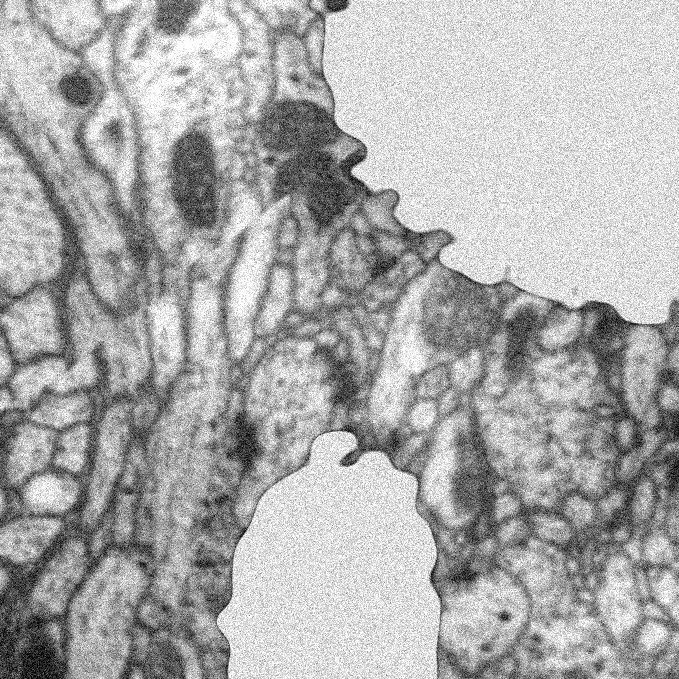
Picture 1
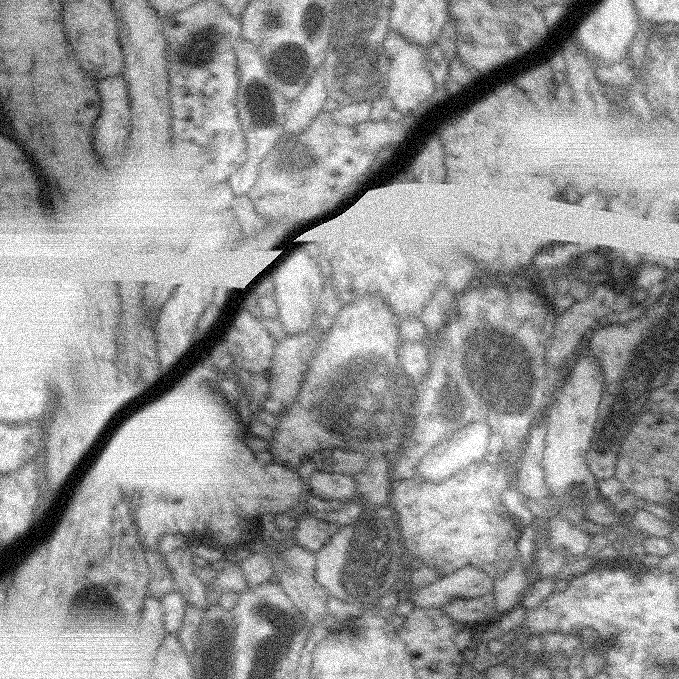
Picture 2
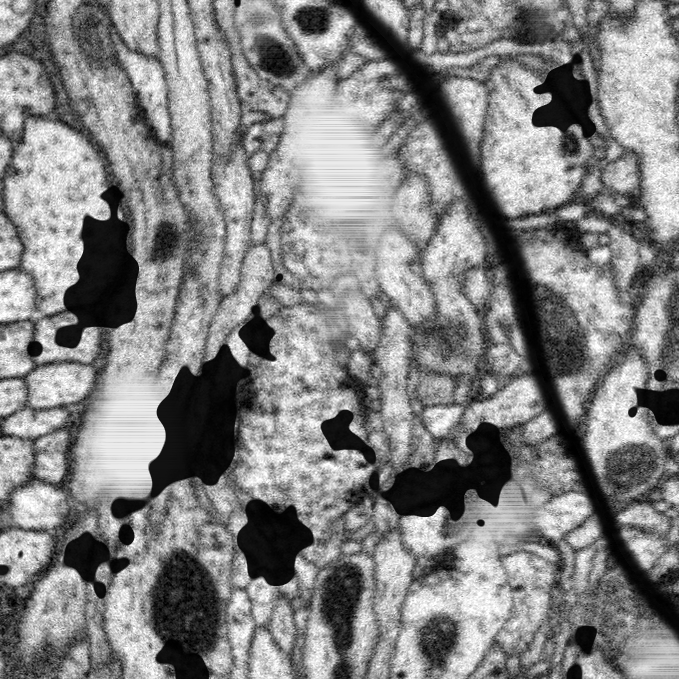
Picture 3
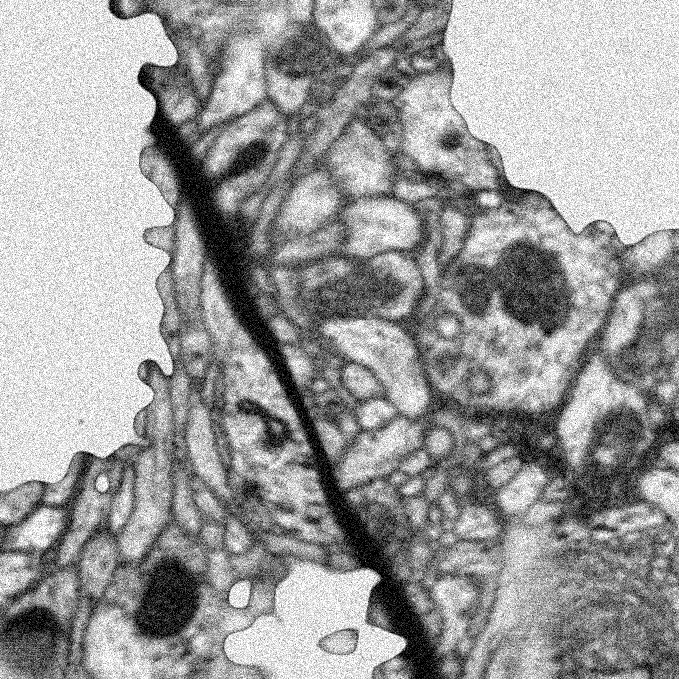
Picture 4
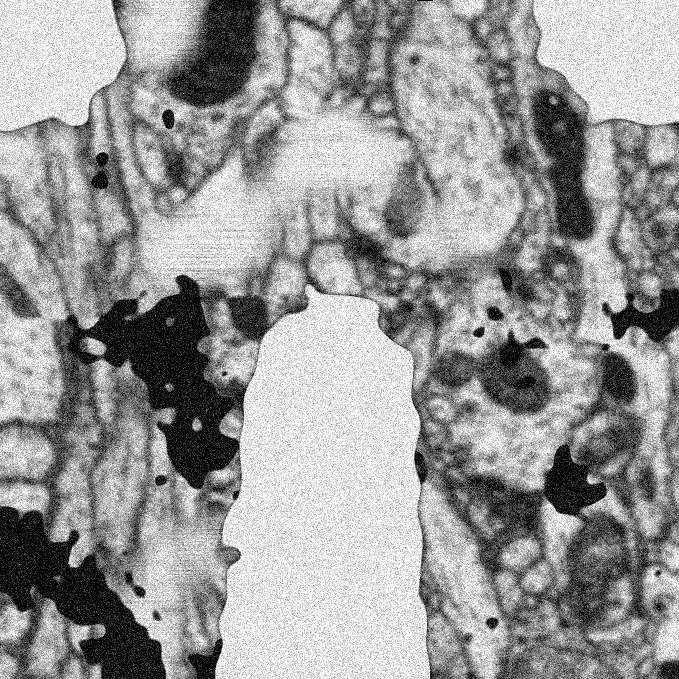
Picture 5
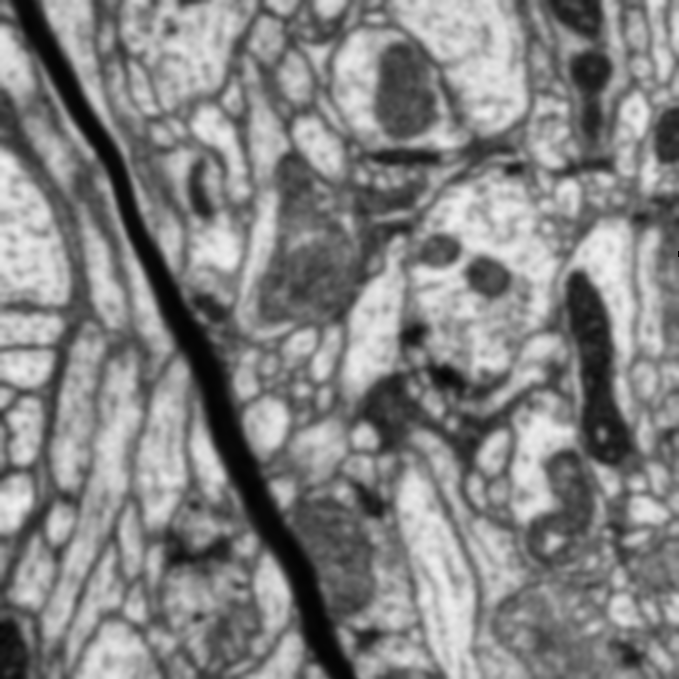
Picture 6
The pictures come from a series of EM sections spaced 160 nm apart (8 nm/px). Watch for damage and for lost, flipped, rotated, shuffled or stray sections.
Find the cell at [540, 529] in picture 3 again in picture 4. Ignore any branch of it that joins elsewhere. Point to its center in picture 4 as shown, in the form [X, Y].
[524, 491]

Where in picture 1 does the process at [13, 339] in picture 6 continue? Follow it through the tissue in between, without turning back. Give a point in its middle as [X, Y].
[33, 326]

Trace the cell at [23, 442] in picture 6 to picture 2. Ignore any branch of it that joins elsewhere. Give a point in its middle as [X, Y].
[14, 508]

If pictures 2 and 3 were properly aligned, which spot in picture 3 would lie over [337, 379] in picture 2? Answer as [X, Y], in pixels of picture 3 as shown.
[429, 322]

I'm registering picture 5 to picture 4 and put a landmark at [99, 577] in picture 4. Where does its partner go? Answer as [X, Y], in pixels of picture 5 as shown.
[73, 668]

